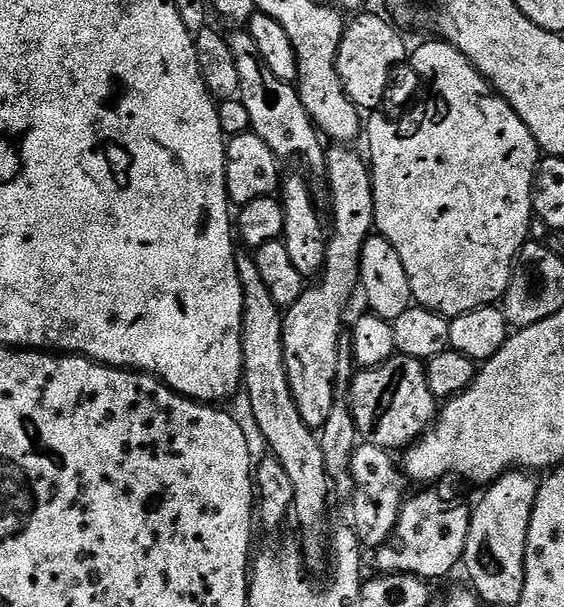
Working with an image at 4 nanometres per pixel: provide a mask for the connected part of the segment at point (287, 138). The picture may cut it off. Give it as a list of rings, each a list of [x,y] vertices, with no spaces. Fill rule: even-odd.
[[[245,28],[235,29],[238,30],[229,34],[228,40],[232,47],[232,60],[236,62],[236,71],[240,71],[238,97],[244,107],[248,107],[251,130],[260,135],[260,139],[264,139],[268,147],[272,147],[279,159],[299,157],[310,168],[311,178],[325,178],[326,149],[322,145],[323,138],[318,126],[308,115],[297,88],[291,82],[276,79],[276,75],[272,75],[272,70],[268,68],[268,63],[264,63],[252,35]]]

